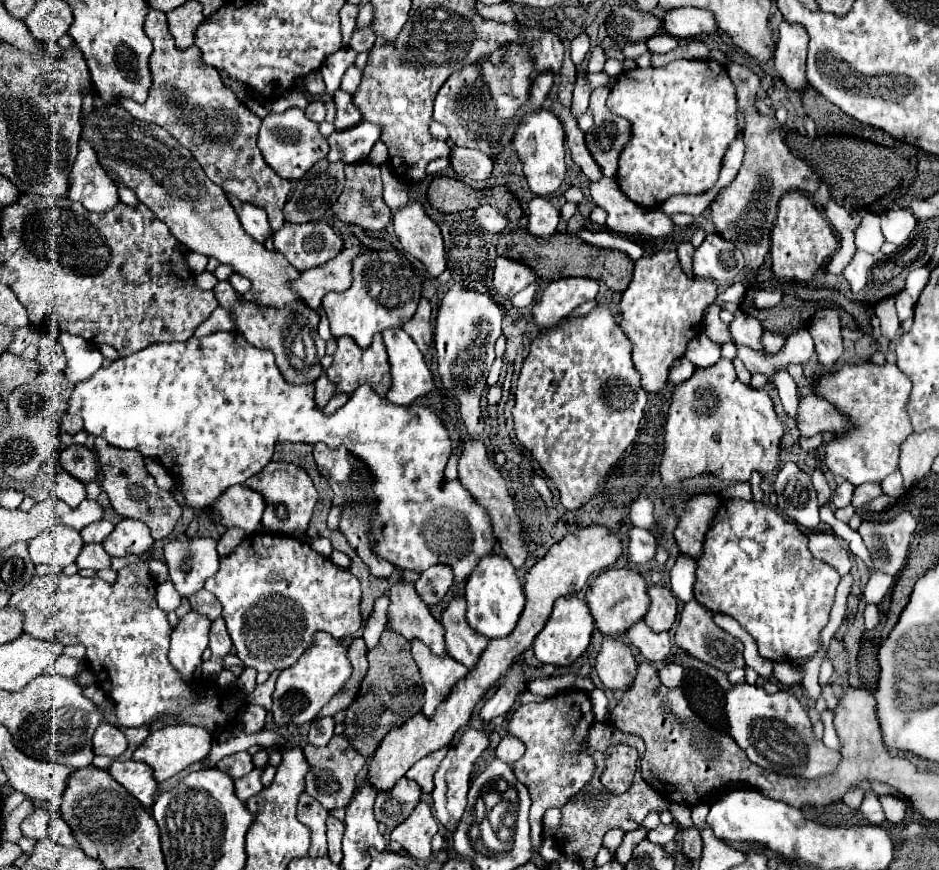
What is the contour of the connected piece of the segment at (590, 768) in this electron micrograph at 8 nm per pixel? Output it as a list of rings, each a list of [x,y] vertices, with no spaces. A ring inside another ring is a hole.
[[[574,691],[558,693],[542,703],[530,702],[520,706],[508,719],[506,733],[518,737],[526,745],[522,759],[514,763],[514,773],[530,789],[530,825],[532,825],[532,845],[534,851],[542,847],[542,817],[550,807],[564,807],[592,777],[596,763],[586,751],[586,731],[594,723],[592,701],[584,695],[584,711],[576,701]]]

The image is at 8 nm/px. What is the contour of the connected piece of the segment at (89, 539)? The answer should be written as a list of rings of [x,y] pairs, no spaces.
[[[102,519],[102,521],[86,525],[80,531],[80,535],[82,535],[84,543],[102,543],[112,533],[112,529],[114,529],[114,525],[110,521],[106,521],[106,519]]]

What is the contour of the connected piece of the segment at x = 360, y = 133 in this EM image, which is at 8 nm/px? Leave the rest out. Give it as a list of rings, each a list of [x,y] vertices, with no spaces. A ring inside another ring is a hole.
[[[362,121],[344,131],[334,131],[328,137],[330,151],[326,159],[342,163],[364,161],[378,139],[380,139],[380,127],[368,121]]]

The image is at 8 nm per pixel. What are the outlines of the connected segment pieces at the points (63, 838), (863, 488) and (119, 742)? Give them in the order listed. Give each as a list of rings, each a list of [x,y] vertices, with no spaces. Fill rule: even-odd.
[[[48,803],[48,811],[52,815],[52,821],[50,821],[50,831],[48,831],[48,839],[56,841],[58,845],[64,845],[64,847],[76,847],[76,839],[70,831],[70,827],[66,825],[66,821],[60,817],[60,803]]]
[[[876,483],[860,485],[860,487],[856,487],[856,489],[854,489],[854,495],[852,495],[850,505],[852,505],[852,507],[860,507],[860,505],[864,505],[864,503],[868,503],[868,501],[876,499],[878,495],[882,495],[880,485],[876,485]]]
[[[102,721],[92,737],[92,747],[94,747],[96,755],[106,755],[106,757],[118,759],[128,749],[128,741],[116,725]]]

